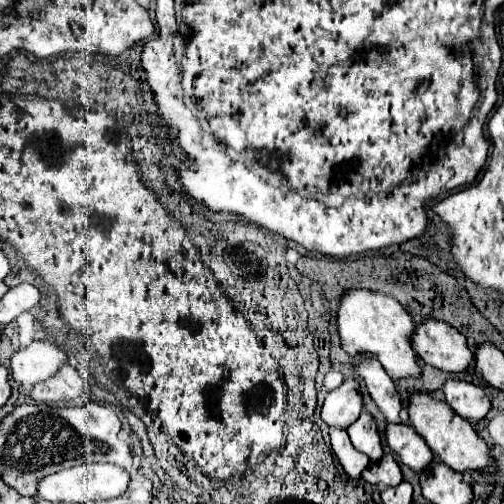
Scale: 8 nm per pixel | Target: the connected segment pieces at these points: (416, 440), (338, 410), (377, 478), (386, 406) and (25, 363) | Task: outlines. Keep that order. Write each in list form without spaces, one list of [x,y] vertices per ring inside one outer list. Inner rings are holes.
[[[387,424],[385,438],[389,448],[399,456],[403,464],[413,468],[415,472],[423,472],[429,468],[433,460],[433,452],[421,436],[417,436],[415,428],[409,424]]]
[[[345,380],[337,390],[327,394],[321,408],[321,418],[331,428],[347,430],[359,418],[361,410],[363,410],[363,400],[359,384],[355,380]]]
[[[385,454],[379,462],[373,462],[365,468],[365,472],[361,474],[361,478],[369,484],[387,488],[387,486],[397,486],[403,482],[403,474],[401,468],[397,464],[397,460],[391,454]]]
[[[363,356],[353,364],[353,372],[365,380],[365,386],[375,400],[375,404],[385,414],[387,422],[403,422],[399,418],[401,412],[401,398],[395,390],[393,380],[387,376],[387,372],[381,368],[379,360],[375,356]]]
[[[35,340],[13,354],[11,372],[25,390],[31,390],[33,384],[53,376],[65,362],[67,354],[59,346],[47,340]]]

